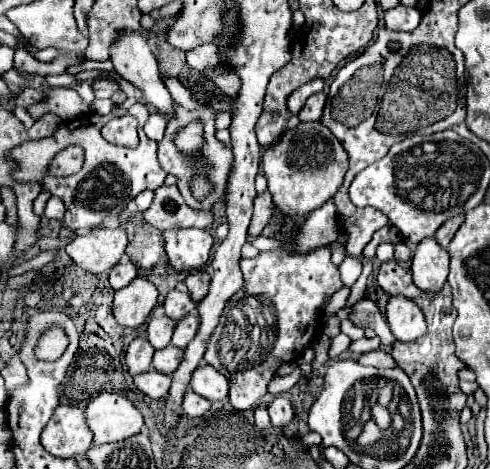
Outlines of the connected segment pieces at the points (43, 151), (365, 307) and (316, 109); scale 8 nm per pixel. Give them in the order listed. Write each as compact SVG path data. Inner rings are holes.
M138 102L130 108L130 114L138 118L138 132L140 142L136 148L116 146L102 138L100 130L108 122L108 116L100 114L86 114L64 122L50 140L36 140L34 144L24 144L14 152L14 160L18 160L18 172L14 172L16 180L42 180L44 190L50 190L52 196L58 196L66 204L64 226L70 230L86 230L96 228L108 214L120 214L130 200L134 200L142 190L156 190L162 186L166 172L162 172L158 158L156 158L156 142L144 134L144 124L150 116L148 106ZM68 146L80 146L84 150L84 164L82 170L76 172L76 178L56 178L48 174L50 160Z
M364 298L362 302L354 304L354 306L350 308L348 318L350 318L354 324L362 326L362 328L372 328L372 330L378 334L378 338L382 340L384 346L392 346L392 344L396 342L396 338L394 338L394 334L390 332L386 320L382 318L378 306L376 306L370 298Z
M318 92L314 96L310 96L304 104L304 108L300 110L298 118L302 122L310 122L310 120L320 120L322 118L322 110L324 110L324 104L326 104L326 94L324 92Z

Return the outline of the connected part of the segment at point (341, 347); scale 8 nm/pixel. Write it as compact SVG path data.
M338 334L336 338L332 338L332 346L330 346L330 352L328 352L328 354L330 354L330 358L332 358L332 360L336 360L342 352L346 352L346 350L348 350L350 342L352 342L352 340L350 340L346 334Z

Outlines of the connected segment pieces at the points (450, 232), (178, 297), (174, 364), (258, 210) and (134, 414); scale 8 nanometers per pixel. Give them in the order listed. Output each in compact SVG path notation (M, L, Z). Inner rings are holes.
M464 214L446 220L446 224L442 224L442 228L438 228L438 232L436 232L436 240L438 240L438 244L440 244L442 248L448 248L450 240L454 238L454 234L456 234L456 230L460 228L462 220L464 220Z
M172 290L172 292L166 296L166 300L164 300L166 316L172 318L172 320L182 320L192 308L194 308L194 302L192 302L190 294L186 294L186 292Z
M166 346L164 350L158 350L158 352L154 354L154 362L152 362L152 366L158 368L158 372L162 372L162 374L172 376L174 370L180 366L182 356L184 356L184 350Z
M264 192L262 196L258 196L254 200L254 216L252 216L252 222L250 222L248 228L250 234L258 236L262 232L266 222L272 218L272 208L274 208L274 204L270 202L270 194L268 192Z
M102 392L86 406L86 424L94 434L94 444L106 444L138 434L144 418L126 396Z

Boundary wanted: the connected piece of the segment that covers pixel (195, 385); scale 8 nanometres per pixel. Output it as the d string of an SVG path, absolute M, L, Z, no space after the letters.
M200 366L194 370L190 386L196 394L208 398L210 402L224 400L228 396L228 380L218 370L210 366Z

